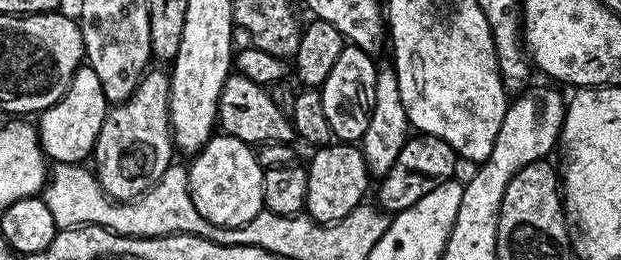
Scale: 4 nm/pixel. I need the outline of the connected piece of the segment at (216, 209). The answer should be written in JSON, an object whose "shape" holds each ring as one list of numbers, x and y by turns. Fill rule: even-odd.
{"shape":[[220,132,208,139,191,162,192,166,187,167,188,197,210,224,241,226,254,220,264,209,262,176,265,167,260,165,256,150,249,143]]}

